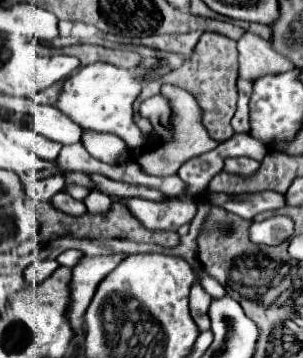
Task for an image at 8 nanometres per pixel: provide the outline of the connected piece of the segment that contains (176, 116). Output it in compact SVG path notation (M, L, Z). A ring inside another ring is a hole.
M163 86L163 94L169 102L171 102L171 125L173 128L173 135L170 142L167 142L167 146L157 146L155 150L149 150L145 152L137 162L143 166L145 172L153 174L153 176L169 176L169 174L177 174L177 170L193 156L199 156L199 154L205 154L213 148L219 146L219 142L215 142L213 138L209 138L209 134L203 124L201 124L201 108L197 104L197 100L177 88L177 86ZM167 88L167 90L165 90Z

